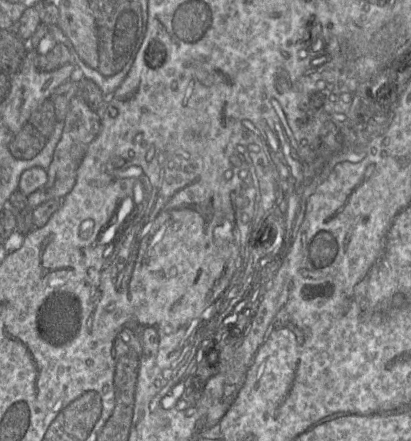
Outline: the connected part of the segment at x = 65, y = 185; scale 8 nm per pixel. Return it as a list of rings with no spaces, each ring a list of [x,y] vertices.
[[[73,97],[64,120],[61,138],[55,147],[51,164],[46,170],[47,182],[27,197],[27,207],[34,209],[51,199],[63,199],[73,189],[78,167],[100,128],[101,121],[98,112],[92,110],[81,97]]]

